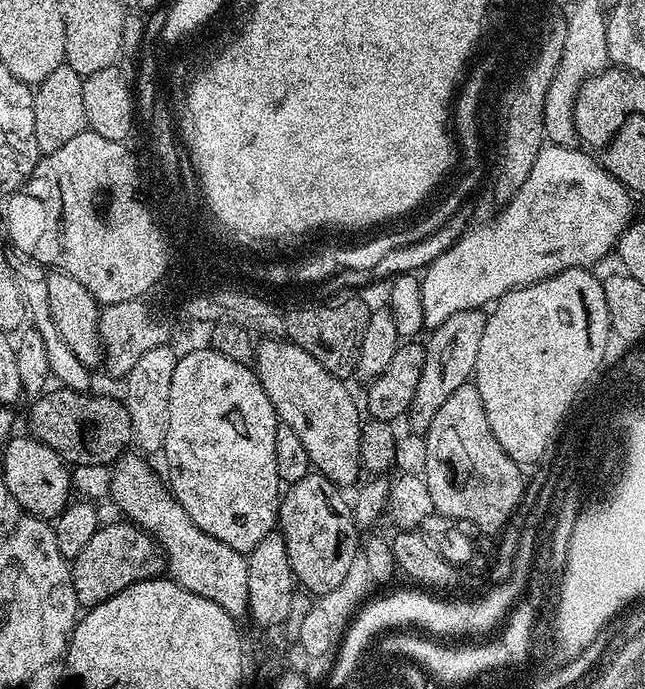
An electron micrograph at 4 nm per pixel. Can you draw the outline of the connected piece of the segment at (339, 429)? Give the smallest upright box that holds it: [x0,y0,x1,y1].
[254,338,362,486]

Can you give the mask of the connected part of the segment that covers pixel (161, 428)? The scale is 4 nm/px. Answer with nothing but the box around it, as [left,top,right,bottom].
[122,346,178,453]

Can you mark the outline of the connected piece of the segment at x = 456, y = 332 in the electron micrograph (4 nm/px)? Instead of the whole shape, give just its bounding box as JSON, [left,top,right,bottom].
[406,310,487,434]

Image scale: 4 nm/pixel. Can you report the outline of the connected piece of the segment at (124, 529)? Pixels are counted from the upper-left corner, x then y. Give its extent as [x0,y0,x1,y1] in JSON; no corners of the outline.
[71,523,165,609]

